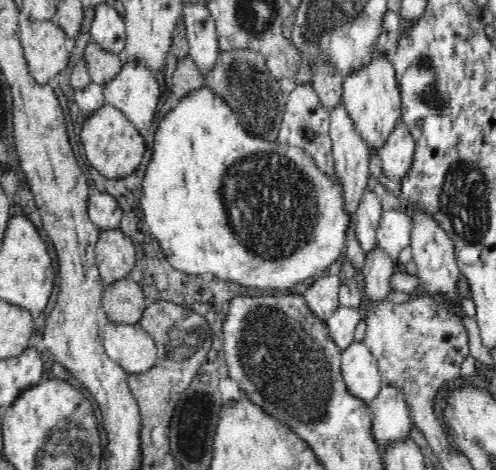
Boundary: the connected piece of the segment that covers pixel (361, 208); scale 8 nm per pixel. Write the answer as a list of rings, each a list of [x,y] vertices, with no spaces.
[[[365,191],[356,208],[354,221],[356,221],[356,237],[367,254],[378,246],[376,229],[382,214],[382,202],[374,191]]]

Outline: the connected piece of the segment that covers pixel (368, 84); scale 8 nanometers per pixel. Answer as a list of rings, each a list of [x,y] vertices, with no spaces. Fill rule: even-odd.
[[[376,53],[376,58],[371,65],[347,77],[343,83],[342,98],[348,116],[353,120],[353,128],[356,129],[361,140],[369,150],[382,153],[388,136],[394,130],[396,120],[401,117],[401,93],[390,58]]]

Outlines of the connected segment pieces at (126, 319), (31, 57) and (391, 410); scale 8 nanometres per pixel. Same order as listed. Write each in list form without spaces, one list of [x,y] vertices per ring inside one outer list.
[[[130,277],[106,286],[102,304],[110,322],[128,325],[139,323],[147,307],[144,304],[142,287]]]
[[[21,18],[19,40],[28,69],[38,83],[47,84],[68,66],[70,43],[53,19],[31,21]]]
[[[383,382],[380,392],[369,403],[372,411],[371,431],[382,453],[392,442],[410,436],[412,419],[401,390]]]

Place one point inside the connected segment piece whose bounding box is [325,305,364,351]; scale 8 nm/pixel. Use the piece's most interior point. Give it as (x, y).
(342, 324)

